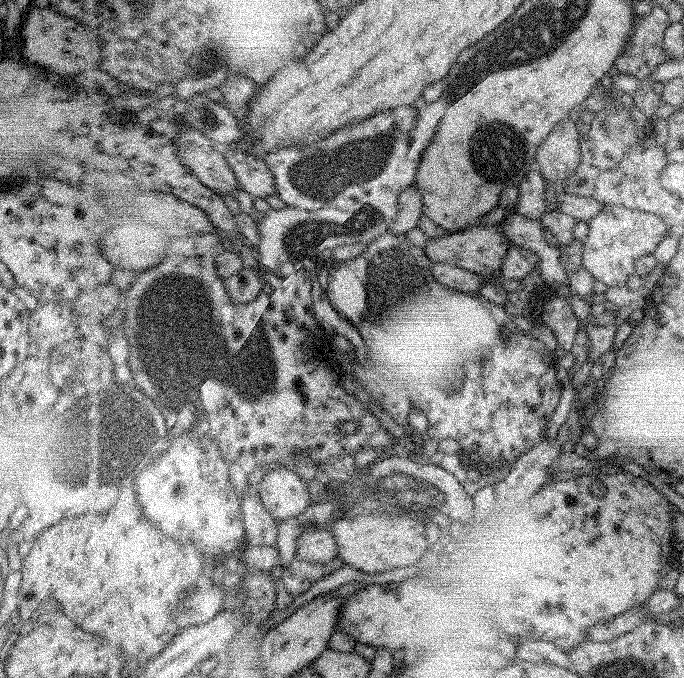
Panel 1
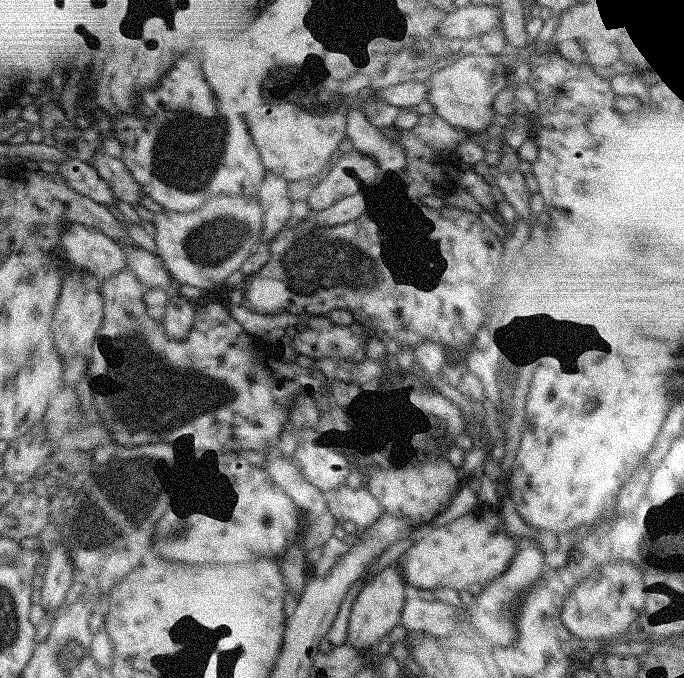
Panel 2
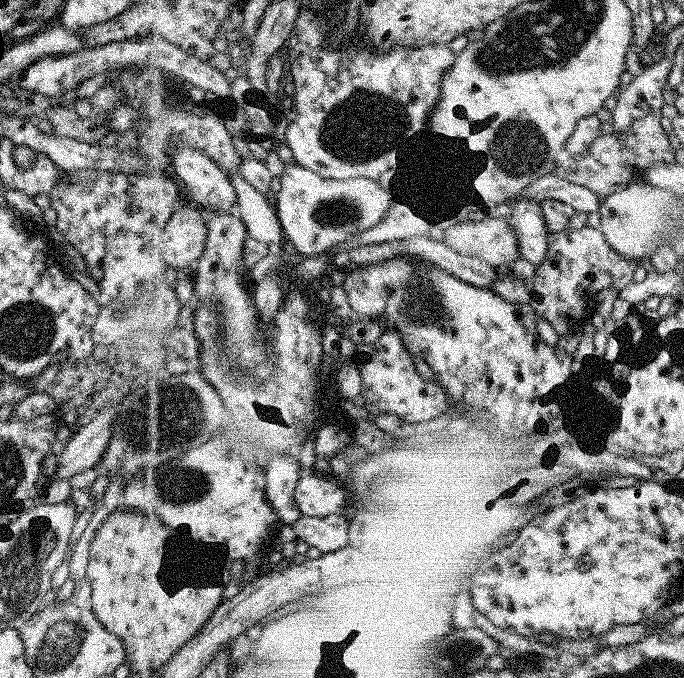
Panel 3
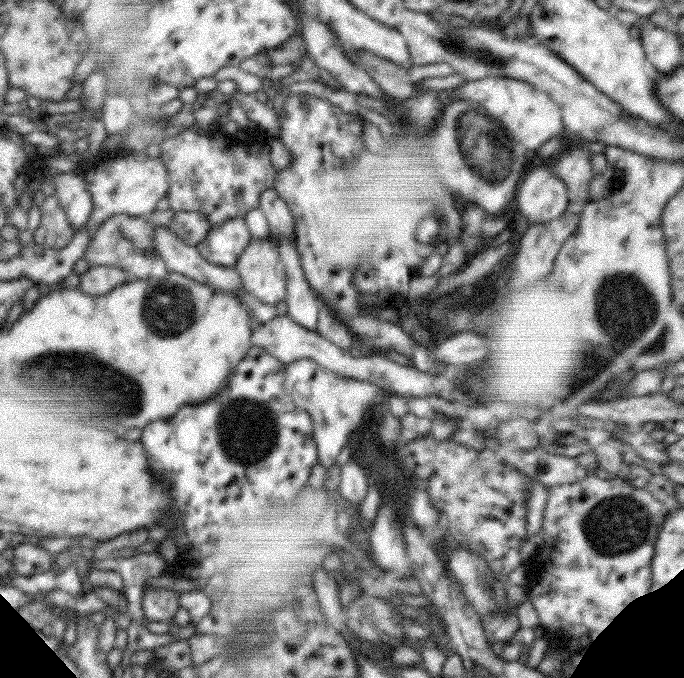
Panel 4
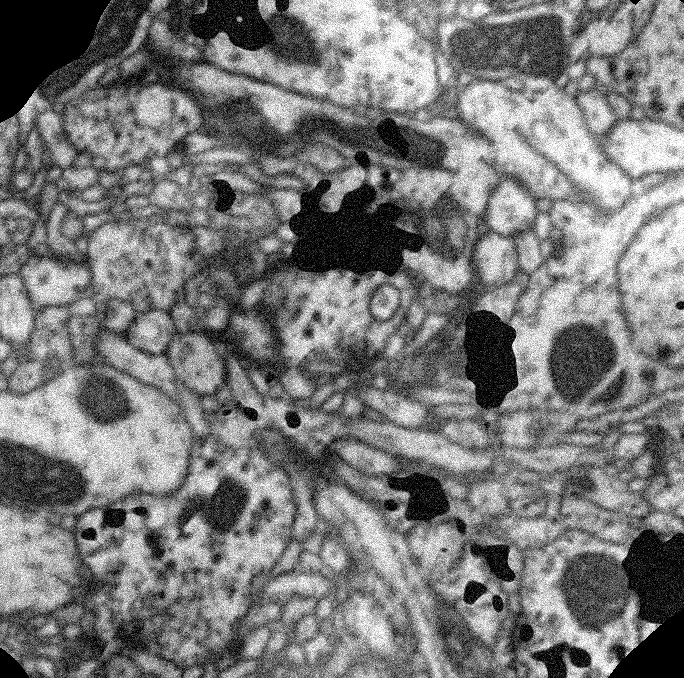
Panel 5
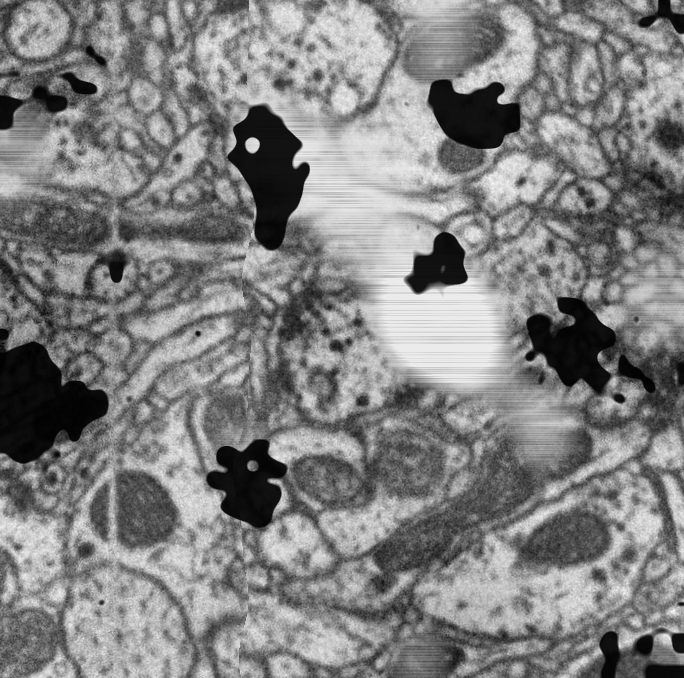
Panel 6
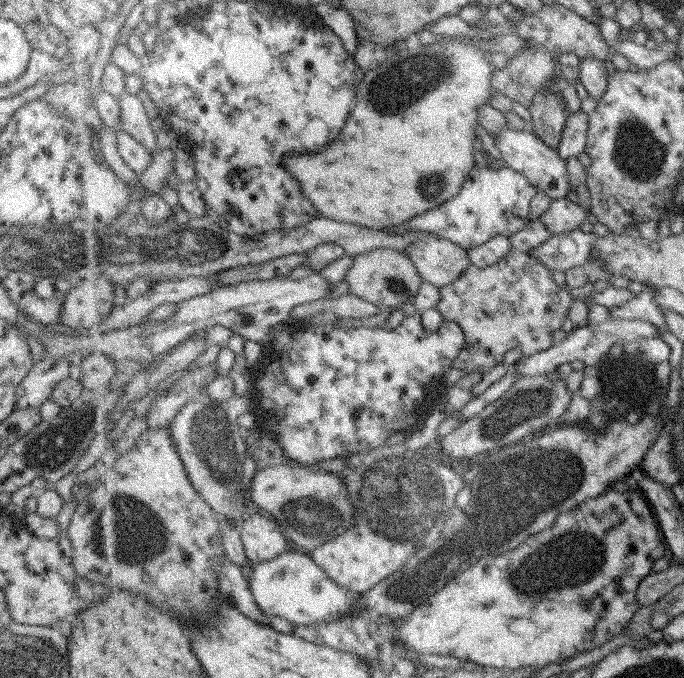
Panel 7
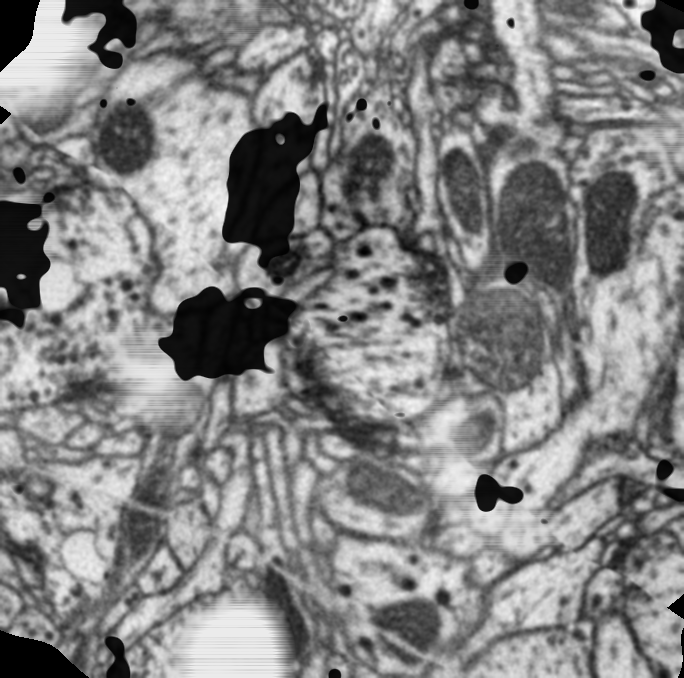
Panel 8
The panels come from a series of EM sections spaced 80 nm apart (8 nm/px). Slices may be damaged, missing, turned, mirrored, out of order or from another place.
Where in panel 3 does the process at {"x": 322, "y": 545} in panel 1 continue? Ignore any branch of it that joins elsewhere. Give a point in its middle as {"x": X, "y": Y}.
{"x": 329, "y": 533}

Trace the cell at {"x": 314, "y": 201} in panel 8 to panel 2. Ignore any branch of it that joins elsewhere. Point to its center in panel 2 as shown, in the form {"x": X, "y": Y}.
{"x": 393, "y": 154}

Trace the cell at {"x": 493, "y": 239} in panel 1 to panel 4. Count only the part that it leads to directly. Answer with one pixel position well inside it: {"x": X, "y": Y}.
{"x": 259, "y": 268}

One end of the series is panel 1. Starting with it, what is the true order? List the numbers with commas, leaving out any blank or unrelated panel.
1, 2, 3, 4, 5, 6, 7, 8

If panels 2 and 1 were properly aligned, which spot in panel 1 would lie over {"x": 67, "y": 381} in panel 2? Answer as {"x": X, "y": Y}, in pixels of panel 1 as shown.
{"x": 108, "y": 282}

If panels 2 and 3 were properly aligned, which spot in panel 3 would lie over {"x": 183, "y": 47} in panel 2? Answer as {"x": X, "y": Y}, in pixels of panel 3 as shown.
{"x": 445, "y": 46}

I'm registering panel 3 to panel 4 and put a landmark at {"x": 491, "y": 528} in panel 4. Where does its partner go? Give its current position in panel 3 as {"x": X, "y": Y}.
{"x": 105, "y": 230}

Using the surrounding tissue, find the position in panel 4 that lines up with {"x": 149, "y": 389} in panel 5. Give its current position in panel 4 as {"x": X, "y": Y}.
{"x": 221, "y": 304}

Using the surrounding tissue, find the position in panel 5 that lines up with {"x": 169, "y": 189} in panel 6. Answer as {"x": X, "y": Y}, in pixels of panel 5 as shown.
{"x": 342, "y": 577}

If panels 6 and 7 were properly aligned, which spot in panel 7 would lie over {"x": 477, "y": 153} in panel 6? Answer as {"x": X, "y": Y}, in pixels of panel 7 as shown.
{"x": 452, "y": 182}

